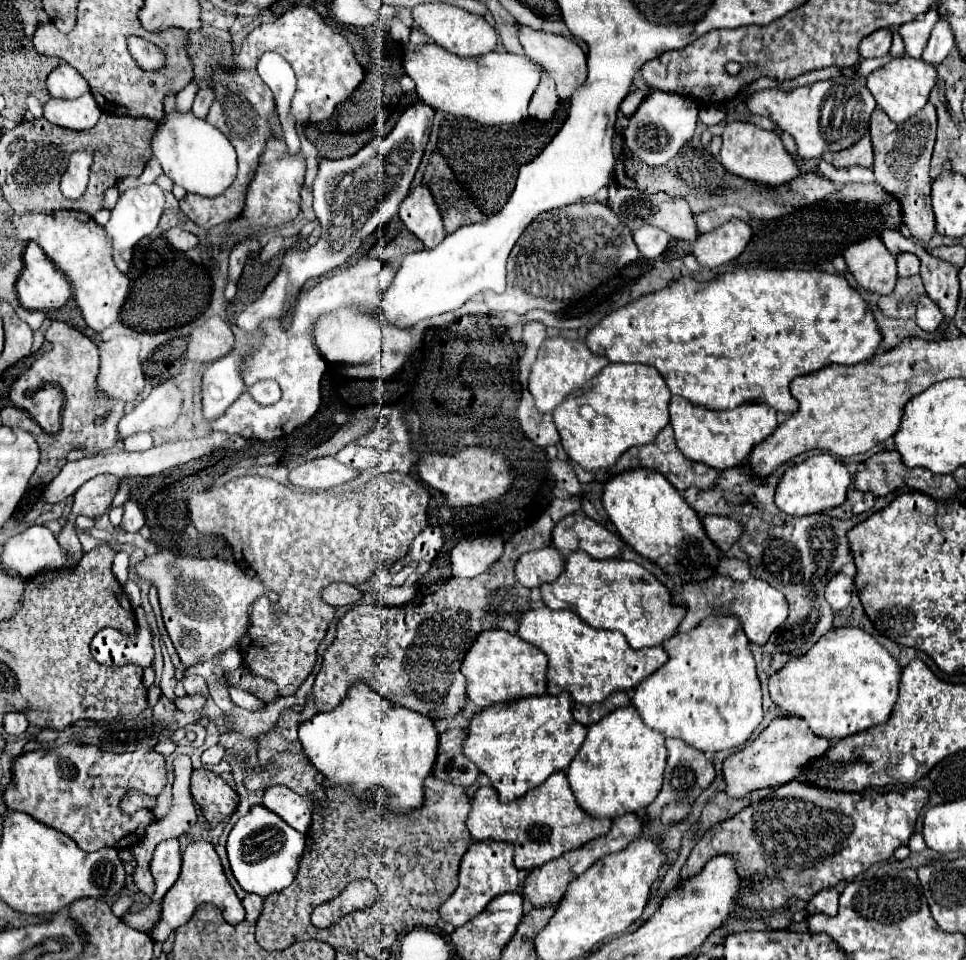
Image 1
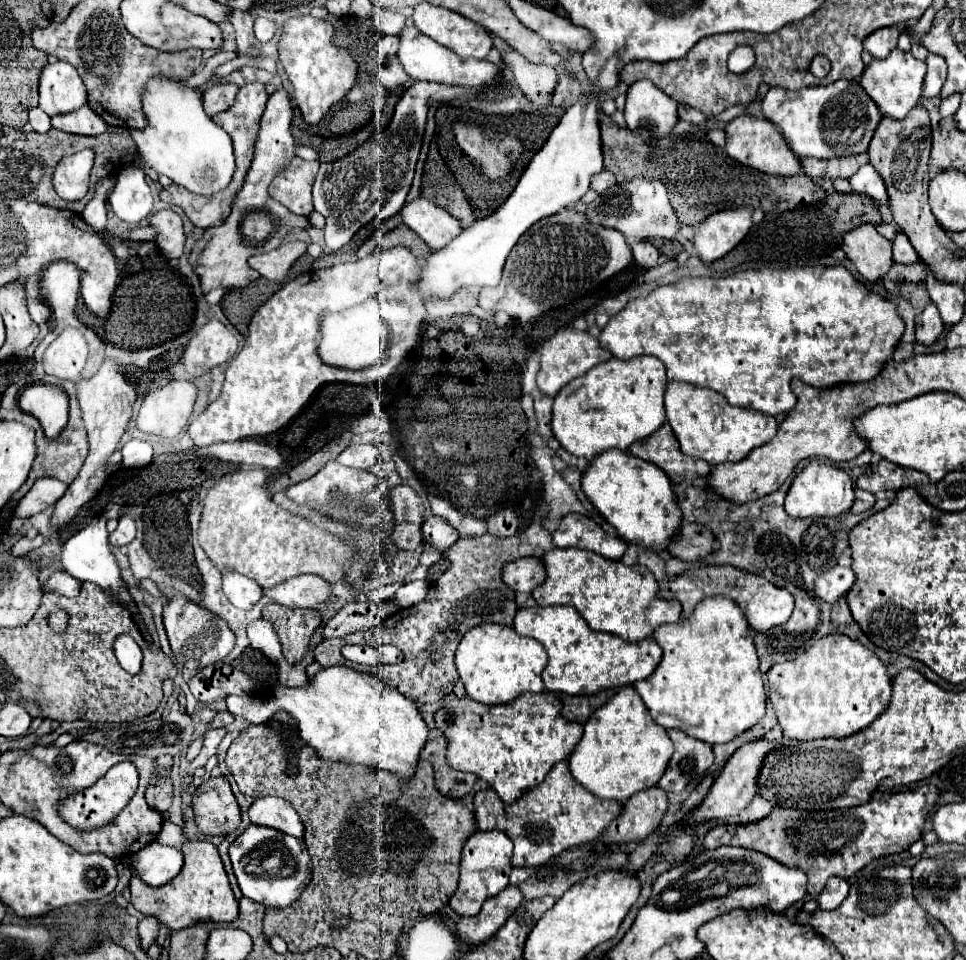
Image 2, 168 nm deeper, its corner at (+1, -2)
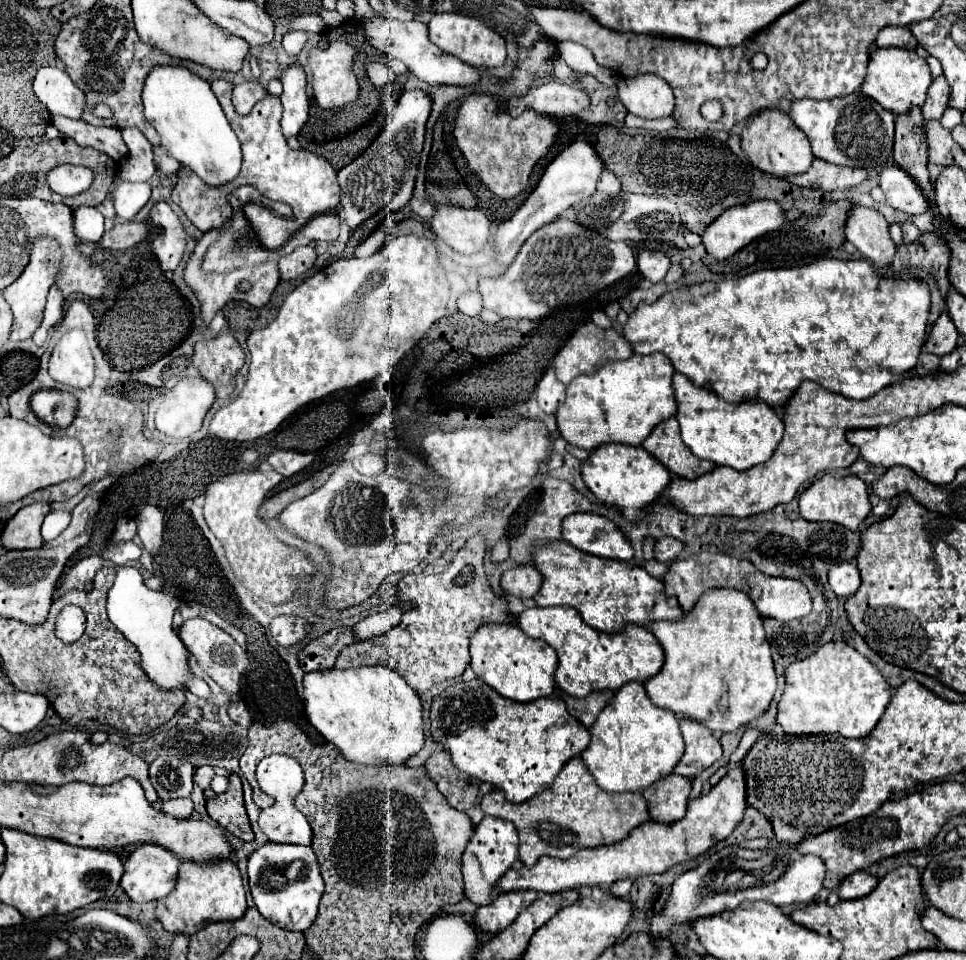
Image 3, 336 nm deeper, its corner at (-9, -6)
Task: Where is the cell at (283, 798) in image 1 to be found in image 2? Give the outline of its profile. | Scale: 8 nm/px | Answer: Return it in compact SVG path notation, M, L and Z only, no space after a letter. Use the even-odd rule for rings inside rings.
M264 796L254 800L254 804L248 810L250 822L266 828L274 828L278 832L302 838L304 826L292 804L288 804L284 798L276 796Z

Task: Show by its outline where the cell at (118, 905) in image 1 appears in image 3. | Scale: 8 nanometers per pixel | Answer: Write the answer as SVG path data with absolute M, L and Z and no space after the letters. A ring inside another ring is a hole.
M186 860L180 864L178 888L170 896L158 900L156 918L168 932L174 934L194 934L208 922L238 920L246 912L246 894L242 886L240 872L232 860L218 860L218 864L194 864Z

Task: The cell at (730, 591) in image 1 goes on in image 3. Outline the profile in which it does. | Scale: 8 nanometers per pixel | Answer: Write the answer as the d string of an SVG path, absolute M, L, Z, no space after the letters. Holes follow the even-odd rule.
M698 554L688 560L676 560L672 562L666 578L663 578L664 591L667 596L667 586L672 586L671 595L678 598L684 612L690 612L694 608L694 602L708 590L708 588L736 588L750 596L750 600L756 604L762 618L774 618L780 622L790 622L804 618L812 610L812 600L806 590L806 586L798 580L790 578L772 578L756 570L754 564L748 560L738 560L728 554Z

